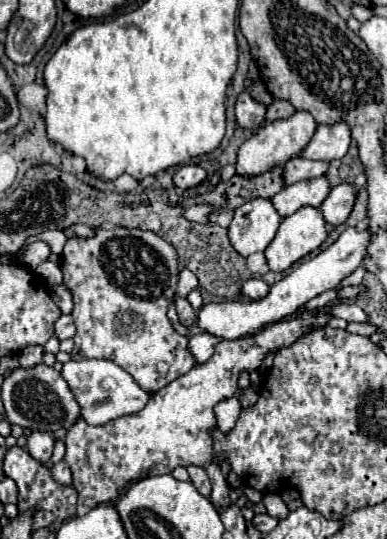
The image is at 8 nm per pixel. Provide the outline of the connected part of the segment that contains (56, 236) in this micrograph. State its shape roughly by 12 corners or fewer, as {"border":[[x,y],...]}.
{"border":[[45,231],[41,235],[29,237],[17,251],[22,255],[25,248],[37,240],[47,241],[53,253],[61,253],[67,241],[65,233]]}

